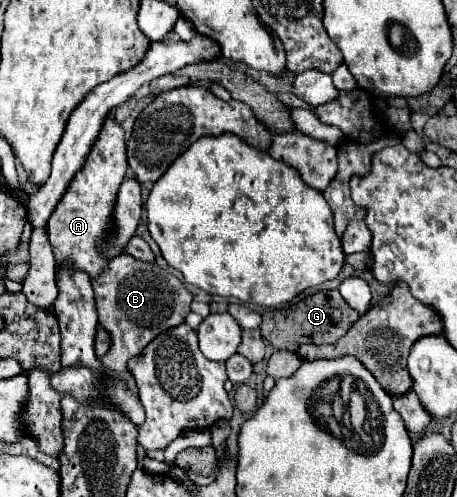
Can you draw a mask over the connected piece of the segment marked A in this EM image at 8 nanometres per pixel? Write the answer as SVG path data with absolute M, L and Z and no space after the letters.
M108 117L96 143L92 145L92 151L88 153L84 167L72 179L68 191L56 205L46 225L58 265L68 263L74 269L86 271L88 277L96 277L100 271L108 267L110 259L102 253L100 243L112 237L112 223L110 223L112 207L116 207L116 191L120 189L120 183L126 177L126 169L128 163L126 163L124 131L112 117Z

